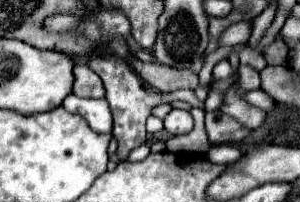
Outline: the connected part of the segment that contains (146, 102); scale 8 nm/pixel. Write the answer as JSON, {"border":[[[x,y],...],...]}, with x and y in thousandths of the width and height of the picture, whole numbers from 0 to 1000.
{"border":[[[347,272],[340,292],[300,282],[300,332],[333,371],[333,391],[347,401],[347,431],[353,431],[353,500],[360,500],[373,579],[380,579],[373,668],[393,688],[393,777],[400,777],[400,797],[420,797],[440,738],[487,708],[487,589],[493,589],[507,530],[520,530],[533,510],[533,480],[587,480],[587,490],[607,490],[607,500],[633,510],[640,530],[680,540],[680,510],[647,470],[647,450],[527,460],[527,450],[500,441],[500,460],[493,460],[473,431],[473,401],[460,391],[460,371],[433,342],[433,322],[420,322],[400,292],[380,292],[373,272]]]}

